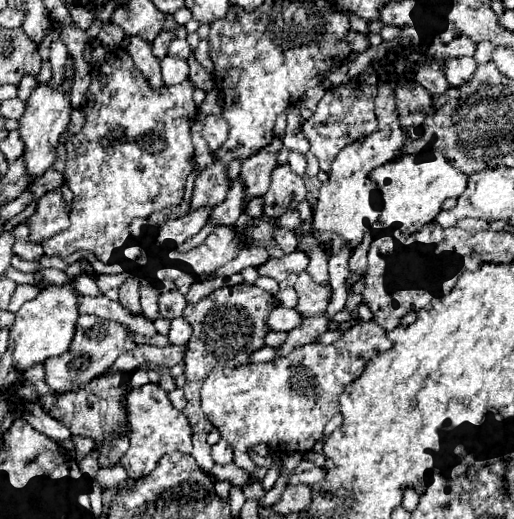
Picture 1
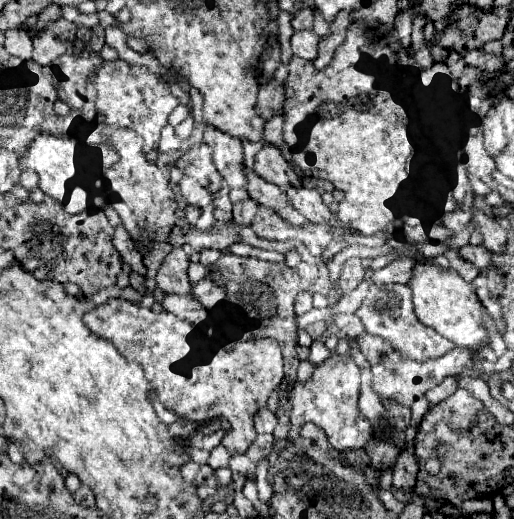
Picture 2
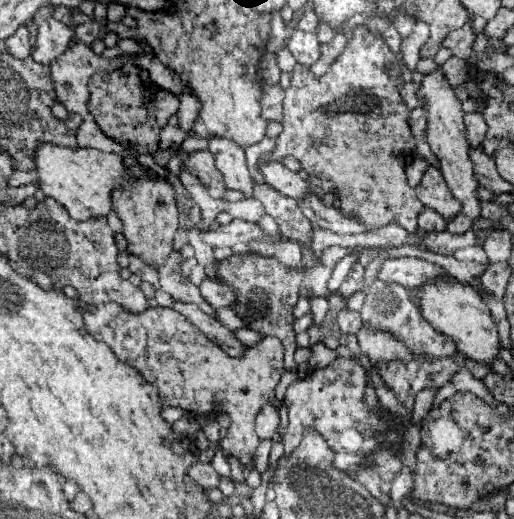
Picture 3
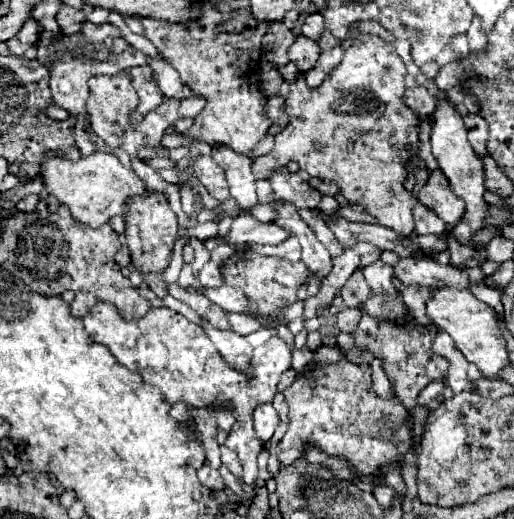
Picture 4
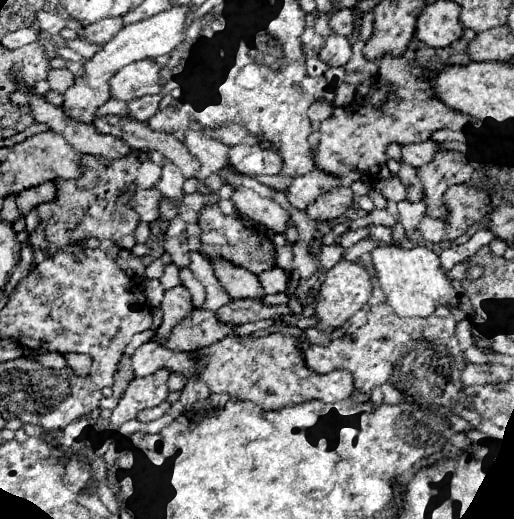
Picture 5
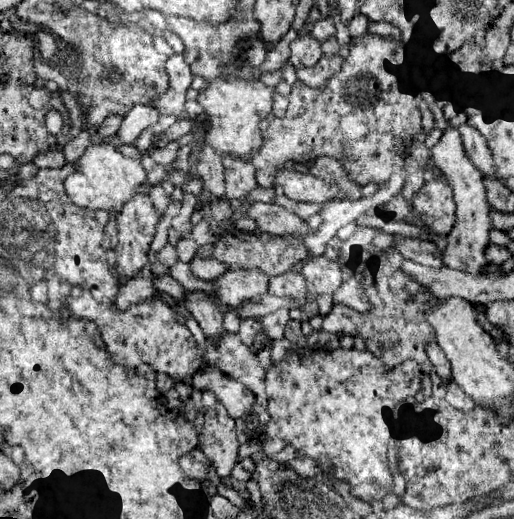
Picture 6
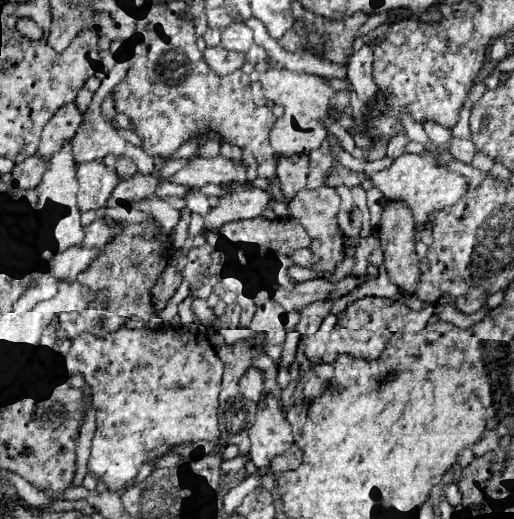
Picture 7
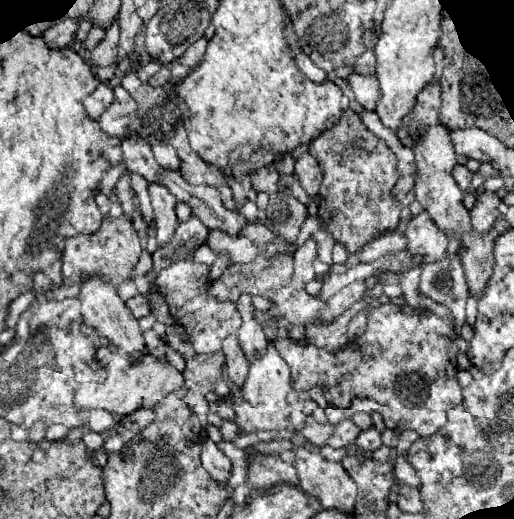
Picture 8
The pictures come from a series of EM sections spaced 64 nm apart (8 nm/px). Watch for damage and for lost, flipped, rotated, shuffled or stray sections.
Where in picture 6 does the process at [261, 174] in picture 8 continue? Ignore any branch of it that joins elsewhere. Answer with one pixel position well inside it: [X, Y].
[396, 330]

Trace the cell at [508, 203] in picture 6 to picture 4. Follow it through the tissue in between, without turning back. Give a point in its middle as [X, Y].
[497, 182]

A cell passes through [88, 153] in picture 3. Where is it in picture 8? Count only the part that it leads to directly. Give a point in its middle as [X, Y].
[139, 387]

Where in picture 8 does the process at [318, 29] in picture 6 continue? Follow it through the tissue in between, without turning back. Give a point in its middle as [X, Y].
[369, 439]

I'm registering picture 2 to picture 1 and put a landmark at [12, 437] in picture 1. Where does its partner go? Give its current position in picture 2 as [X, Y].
[472, 404]

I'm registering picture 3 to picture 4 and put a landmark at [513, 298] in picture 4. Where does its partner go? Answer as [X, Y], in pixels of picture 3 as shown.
[513, 298]

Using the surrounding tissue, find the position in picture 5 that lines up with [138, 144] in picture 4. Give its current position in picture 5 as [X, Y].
[415, 220]

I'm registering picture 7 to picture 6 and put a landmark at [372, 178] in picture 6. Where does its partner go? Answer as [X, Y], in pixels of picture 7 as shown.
[162, 156]

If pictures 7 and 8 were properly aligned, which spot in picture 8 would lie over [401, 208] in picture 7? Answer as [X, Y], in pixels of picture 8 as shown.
[139, 368]

